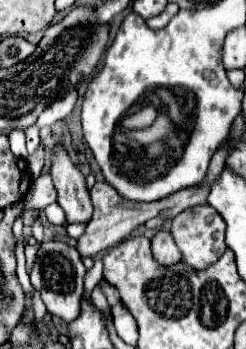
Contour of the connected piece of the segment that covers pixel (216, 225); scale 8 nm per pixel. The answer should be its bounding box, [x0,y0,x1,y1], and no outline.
[171,204,227,270]

